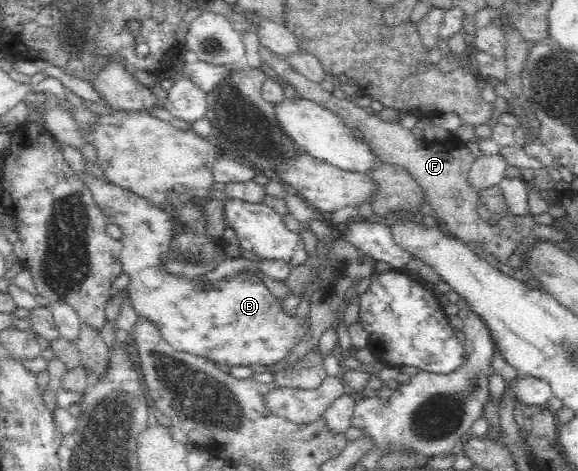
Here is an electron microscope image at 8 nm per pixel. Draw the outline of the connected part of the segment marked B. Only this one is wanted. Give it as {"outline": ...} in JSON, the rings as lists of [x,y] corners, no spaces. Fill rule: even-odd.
{"outline":[[[73,171],[76,179],[80,180],[91,191],[99,210],[107,217],[108,224],[120,228],[122,237],[120,243],[120,260],[122,268],[128,273],[130,281],[127,287],[130,302],[138,316],[149,318],[159,328],[163,339],[169,342],[177,351],[201,355],[217,364],[225,363],[230,367],[250,365],[273,365],[285,359],[291,349],[303,339],[310,322],[308,319],[299,319],[296,313],[290,314],[282,308],[282,303],[274,297],[269,288],[256,275],[249,274],[241,269],[233,275],[227,275],[219,281],[208,282],[196,278],[175,274],[168,269],[163,261],[167,253],[169,240],[172,239],[172,220],[168,219],[163,211],[153,207],[145,199],[124,191],[103,179]]]}

